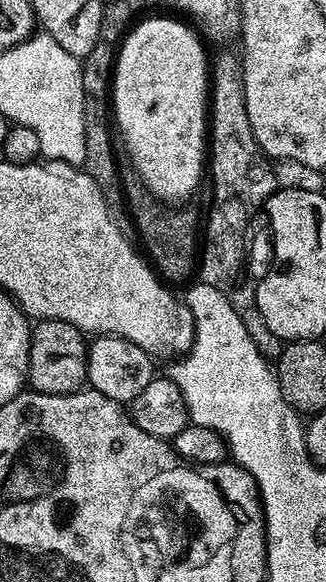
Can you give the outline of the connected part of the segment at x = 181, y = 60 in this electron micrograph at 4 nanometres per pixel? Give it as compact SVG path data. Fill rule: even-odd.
M155 16L152 20L143 20L139 25L136 26L135 29L132 30L131 33L128 31L126 35L122 37L121 43L123 42L123 49L119 48L117 52L117 59L113 64L113 120L116 124L119 123L119 132L123 135L123 144L127 147L127 152L131 155L131 160L129 160L130 165L135 169L135 172L138 176L142 178L145 182L145 186L148 190L151 191L157 199L162 200L164 202L187 202L187 199L190 198L191 195L194 194L195 191L199 188L199 183L204 183L205 180L205 157L209 152L209 56L207 60L207 56L203 53L203 44L198 40L197 37L194 36L193 33L190 32L189 29L186 28L185 25L182 24L179 20L170 20L167 16Z

